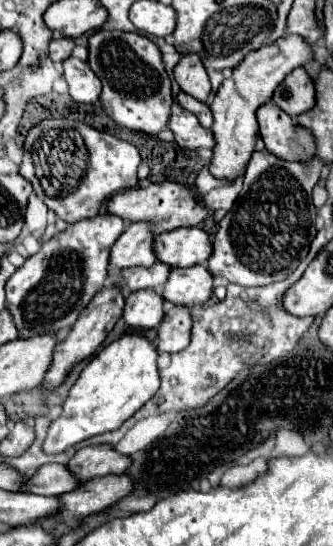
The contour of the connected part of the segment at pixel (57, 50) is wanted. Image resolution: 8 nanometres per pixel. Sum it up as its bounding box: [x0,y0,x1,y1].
[50,36,76,62]

